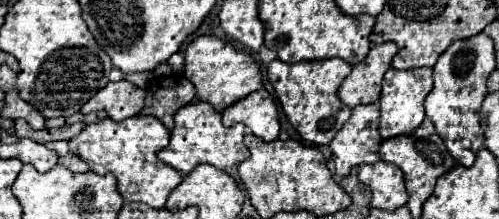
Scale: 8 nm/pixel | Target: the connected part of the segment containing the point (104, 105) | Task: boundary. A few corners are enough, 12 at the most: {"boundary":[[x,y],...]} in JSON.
{"boundary":[[108,83],[80,113],[106,111],[122,121],[144,107],[144,89]]}

